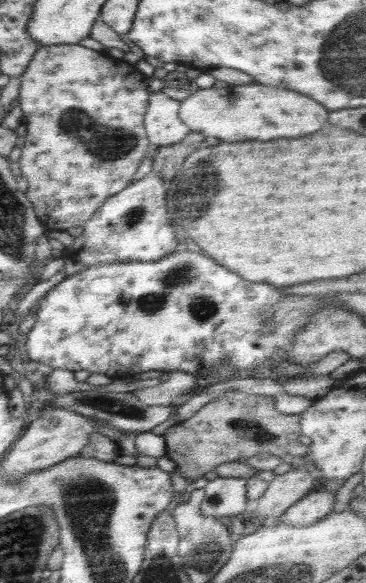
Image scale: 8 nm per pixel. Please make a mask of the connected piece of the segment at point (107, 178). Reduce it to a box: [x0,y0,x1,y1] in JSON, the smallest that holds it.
[18,44,152,232]

